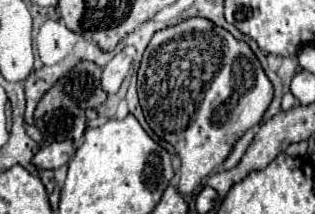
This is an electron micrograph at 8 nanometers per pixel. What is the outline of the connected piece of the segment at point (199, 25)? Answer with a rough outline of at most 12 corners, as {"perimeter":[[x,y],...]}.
{"perimeter":[[203,17],[153,35],[137,89],[191,193],[273,85]]}

